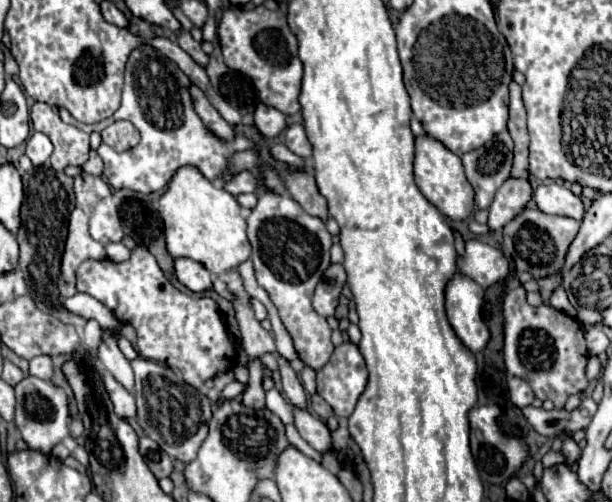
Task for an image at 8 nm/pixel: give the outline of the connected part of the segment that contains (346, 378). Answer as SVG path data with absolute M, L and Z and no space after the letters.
M351 340L339 344L329 362L317 370L317 394L331 404L337 416L347 416L355 410L359 394L367 386L367 366L363 366L363 354Z

